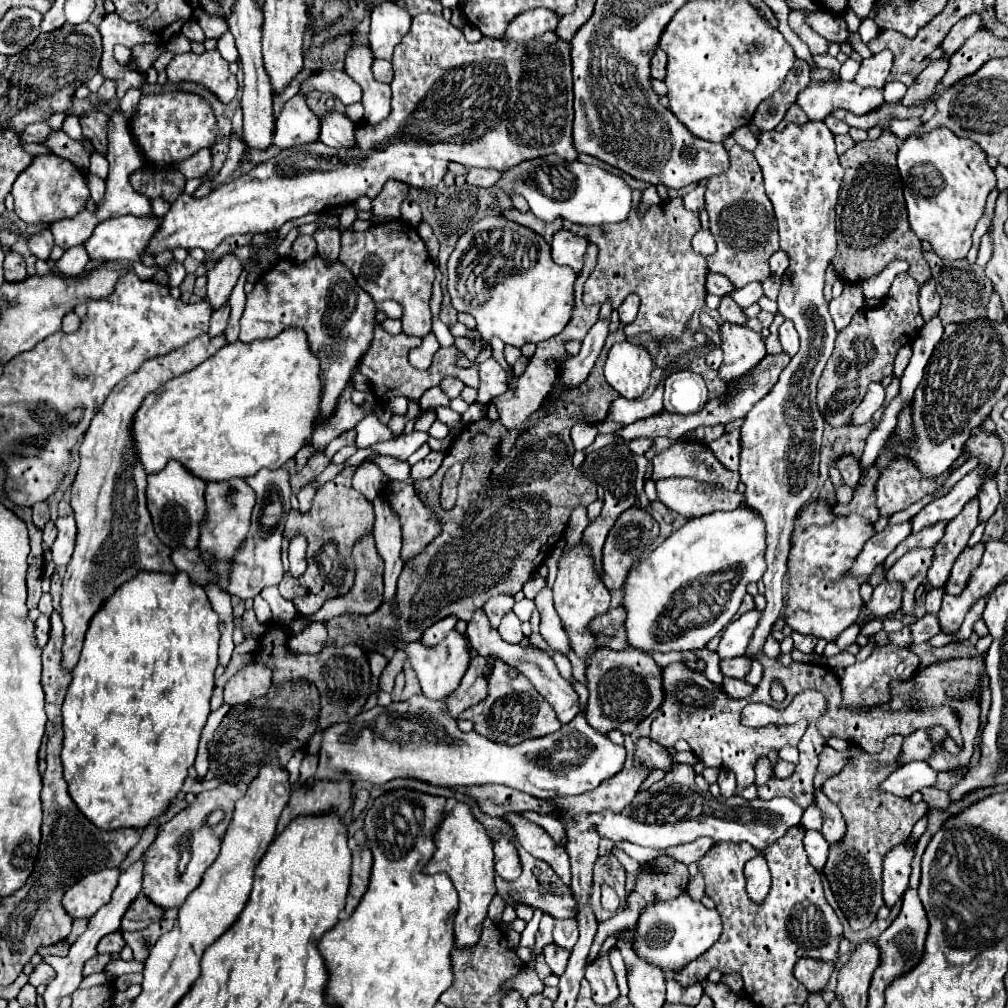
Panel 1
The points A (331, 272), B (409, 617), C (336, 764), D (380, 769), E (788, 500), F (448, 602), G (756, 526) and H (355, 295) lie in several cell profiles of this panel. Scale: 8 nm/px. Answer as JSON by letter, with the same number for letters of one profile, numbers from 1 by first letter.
{"A":1,"B":2,"C":3,"D":3,"E":4,"F":2,"G":5,"H":1}

